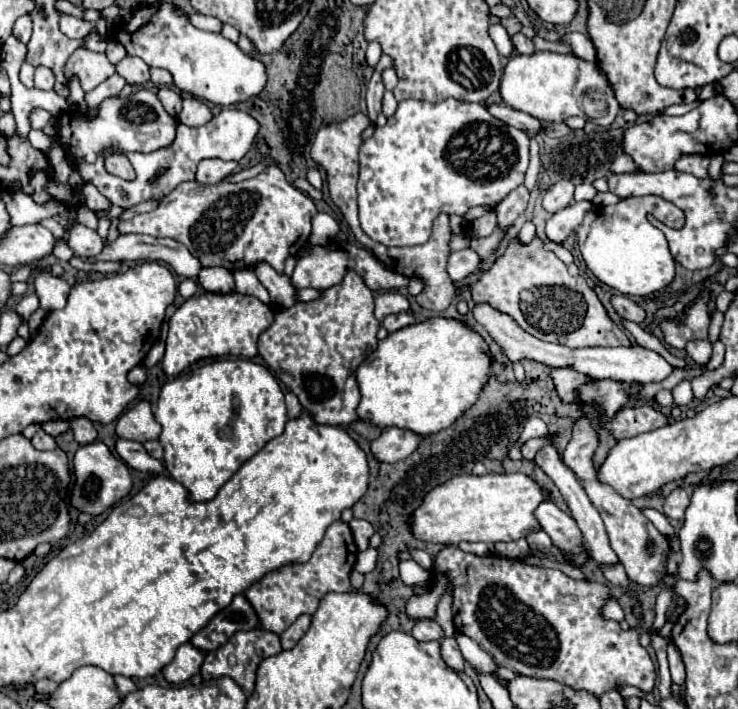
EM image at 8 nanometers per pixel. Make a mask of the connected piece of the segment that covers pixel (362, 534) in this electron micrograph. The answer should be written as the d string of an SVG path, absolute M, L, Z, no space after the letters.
M353 518L349 522L349 526L353 530L354 540L358 550L366 550L369 547L369 538L375 533L373 526L367 520L357 520L357 518Z

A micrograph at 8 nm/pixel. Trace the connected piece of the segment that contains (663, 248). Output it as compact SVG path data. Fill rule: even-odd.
M625 198L615 206L595 208L577 228L581 256L587 268L603 284L625 296L649 296L663 290L675 278L675 262L659 228L647 220L645 198Z

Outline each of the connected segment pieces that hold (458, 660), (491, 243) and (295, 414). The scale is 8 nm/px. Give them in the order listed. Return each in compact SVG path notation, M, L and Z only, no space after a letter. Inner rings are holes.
M445 638L445 640L441 642L441 656L445 658L445 662L447 662L453 670L463 672L465 660L463 660L463 656L461 656L461 650L459 650L455 638Z
M497 228L489 238L475 238L473 240L473 248L475 248L475 252L483 258L483 262L489 262L491 258L493 258L493 252L495 252L495 248L497 248L497 244L503 240L503 234L501 234L501 230Z
M289 392L289 394L285 396L285 402L287 402L287 414L289 414L289 418L291 418L291 420L299 418L301 412L303 412L303 408L301 408L301 404L297 402L297 396Z

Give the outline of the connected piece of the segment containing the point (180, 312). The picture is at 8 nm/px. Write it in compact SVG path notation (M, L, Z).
M239 292L231 294L201 294L199 298L189 298L177 308L169 320L167 350L163 356L163 370L169 376L181 374L185 368L199 360L221 358L221 356L257 356L257 338L267 330L275 320L277 310L269 304L263 304L259 298L243 296Z

